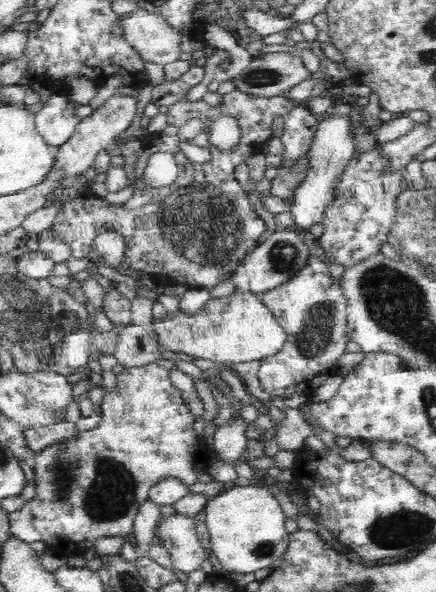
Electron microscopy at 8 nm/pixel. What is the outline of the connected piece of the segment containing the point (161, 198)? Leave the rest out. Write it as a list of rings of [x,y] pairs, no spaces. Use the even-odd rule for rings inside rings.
[[[234,89],[224,95],[222,108],[208,107],[204,102],[186,99],[169,108],[167,125],[161,133],[148,140],[135,163],[135,190],[123,205],[112,205],[105,198],[90,194],[72,198],[54,218],[51,229],[70,247],[70,256],[88,258],[96,238],[105,232],[117,232],[126,242],[126,270],[140,272],[162,284],[178,283],[188,289],[215,289],[218,284],[232,278],[236,268],[260,244],[267,224],[258,216],[245,187],[234,177],[238,164],[247,163],[256,153],[262,153],[263,143],[272,137],[272,122],[275,116],[286,116],[297,107],[286,95],[264,97]],[[230,114],[238,119],[242,131],[241,143],[234,152],[222,154],[210,148],[211,159],[205,163],[191,162],[178,147],[178,130],[190,118],[199,118],[204,123],[203,133],[195,137],[197,146],[208,142],[206,133],[212,116]],[[170,153],[177,164],[174,182],[160,188],[151,187],[143,179],[143,170],[151,154]],[[186,260],[202,266],[196,280],[186,280]]]

